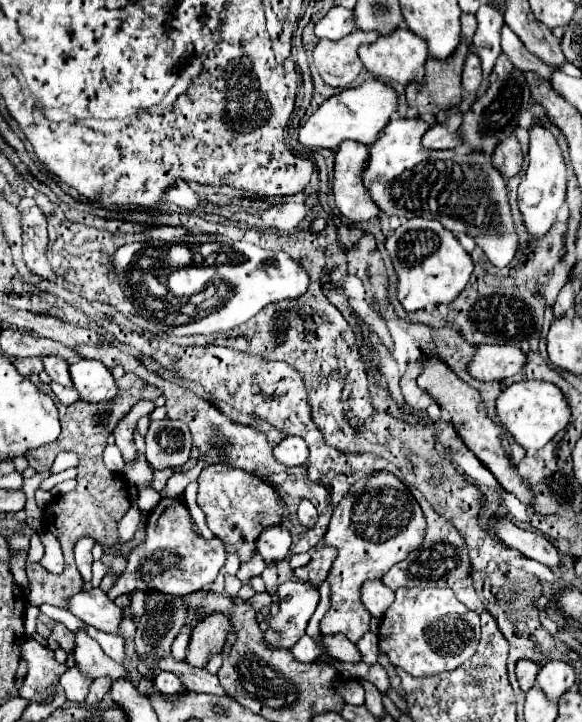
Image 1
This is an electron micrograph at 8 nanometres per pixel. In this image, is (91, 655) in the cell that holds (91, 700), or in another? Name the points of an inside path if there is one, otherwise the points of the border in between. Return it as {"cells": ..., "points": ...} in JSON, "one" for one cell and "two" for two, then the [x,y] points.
{"cells":"two","points":[[92,680],[104,678],[107,676],[111,677],[113,680]]}

